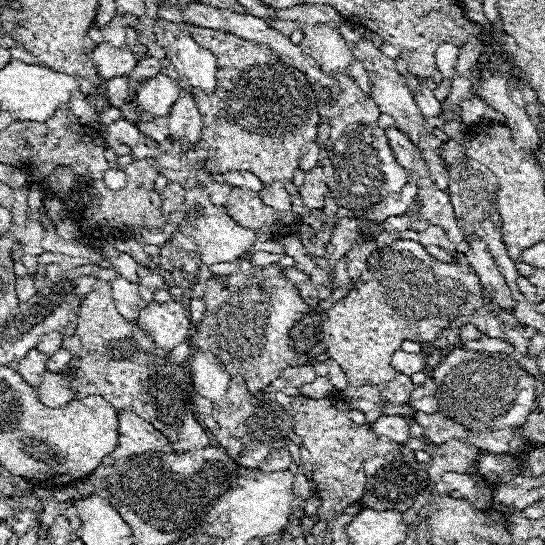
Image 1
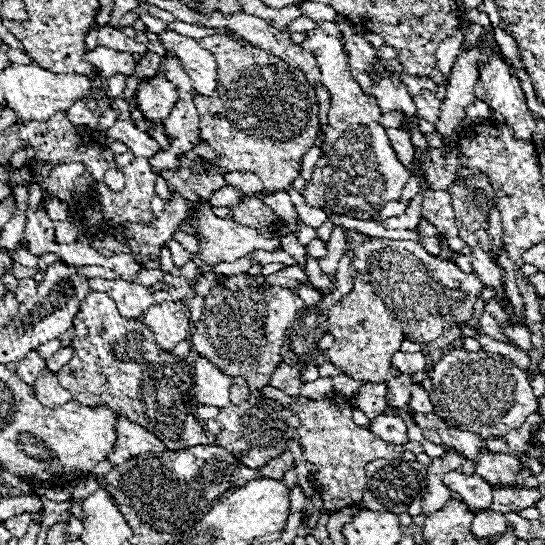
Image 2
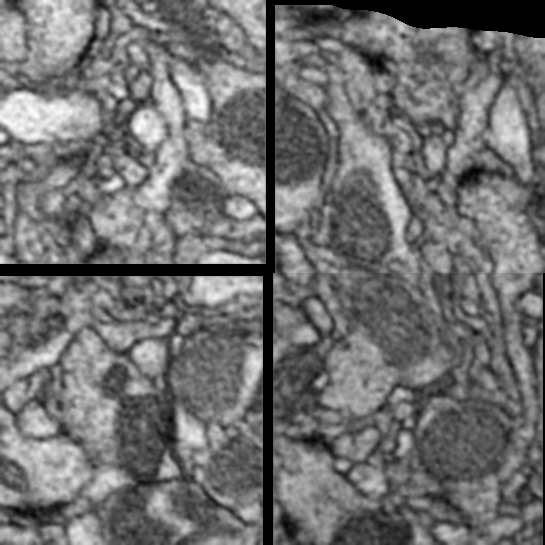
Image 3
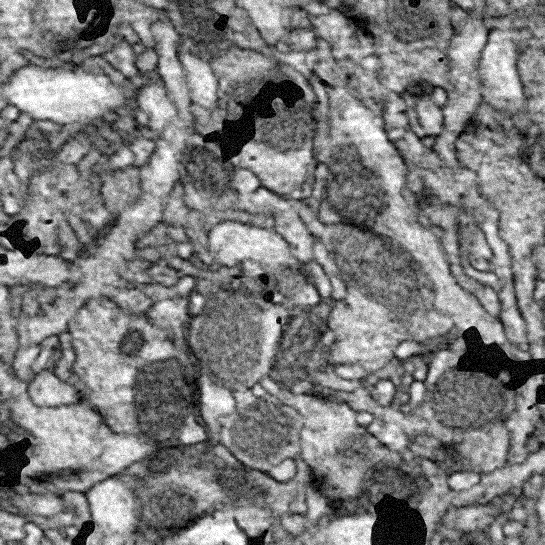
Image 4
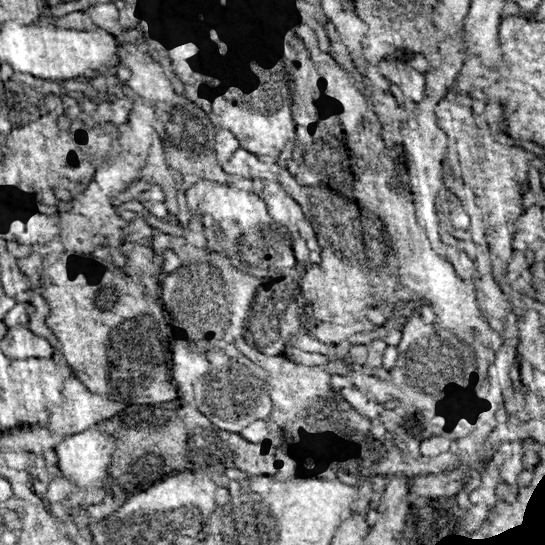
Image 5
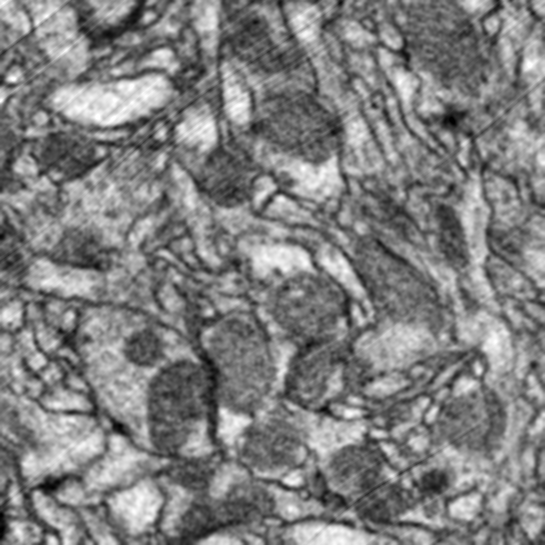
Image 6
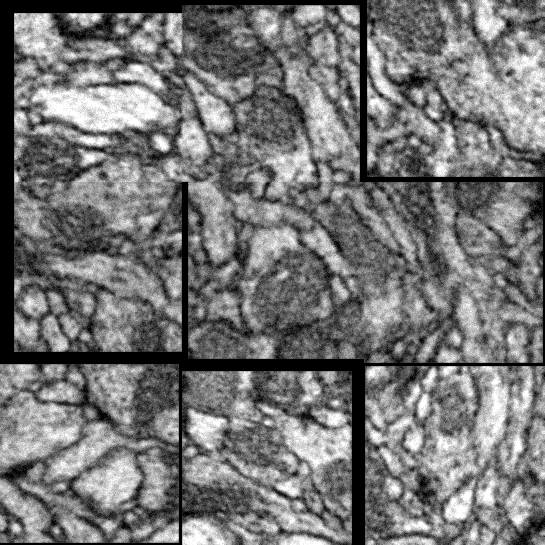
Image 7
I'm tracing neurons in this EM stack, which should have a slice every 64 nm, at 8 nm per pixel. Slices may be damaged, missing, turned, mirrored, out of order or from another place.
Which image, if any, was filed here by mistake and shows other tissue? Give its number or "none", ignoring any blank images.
none

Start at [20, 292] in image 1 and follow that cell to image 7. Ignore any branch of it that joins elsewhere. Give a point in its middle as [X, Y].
[70, 327]

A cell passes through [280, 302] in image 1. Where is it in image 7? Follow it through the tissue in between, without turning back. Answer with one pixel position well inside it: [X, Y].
[217, 381]

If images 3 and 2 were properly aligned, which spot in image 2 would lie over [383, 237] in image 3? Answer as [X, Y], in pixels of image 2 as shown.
[378, 196]

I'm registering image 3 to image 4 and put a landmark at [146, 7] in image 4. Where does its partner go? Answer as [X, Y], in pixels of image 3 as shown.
[140, 29]

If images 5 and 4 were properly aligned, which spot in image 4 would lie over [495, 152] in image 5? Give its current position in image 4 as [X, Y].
[516, 184]

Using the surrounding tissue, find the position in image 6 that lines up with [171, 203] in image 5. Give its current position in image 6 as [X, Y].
[201, 250]

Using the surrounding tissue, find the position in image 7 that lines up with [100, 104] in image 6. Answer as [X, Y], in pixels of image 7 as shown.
[82, 108]

